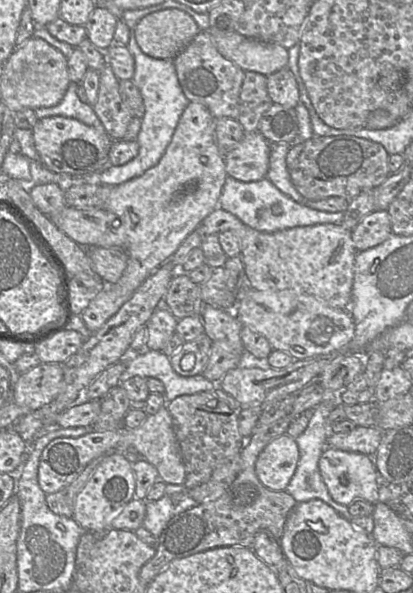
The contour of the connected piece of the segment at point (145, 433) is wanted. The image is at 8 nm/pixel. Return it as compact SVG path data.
M163 406L157 413L147 415L146 420L134 429L123 425L116 430L94 431L77 438L54 439L43 450L40 459L39 485L45 494L56 493L69 486L93 459L125 451L135 451L152 464L157 469L160 480L166 484L183 485L185 483L185 468L180 446L173 430L172 418L167 407Z

